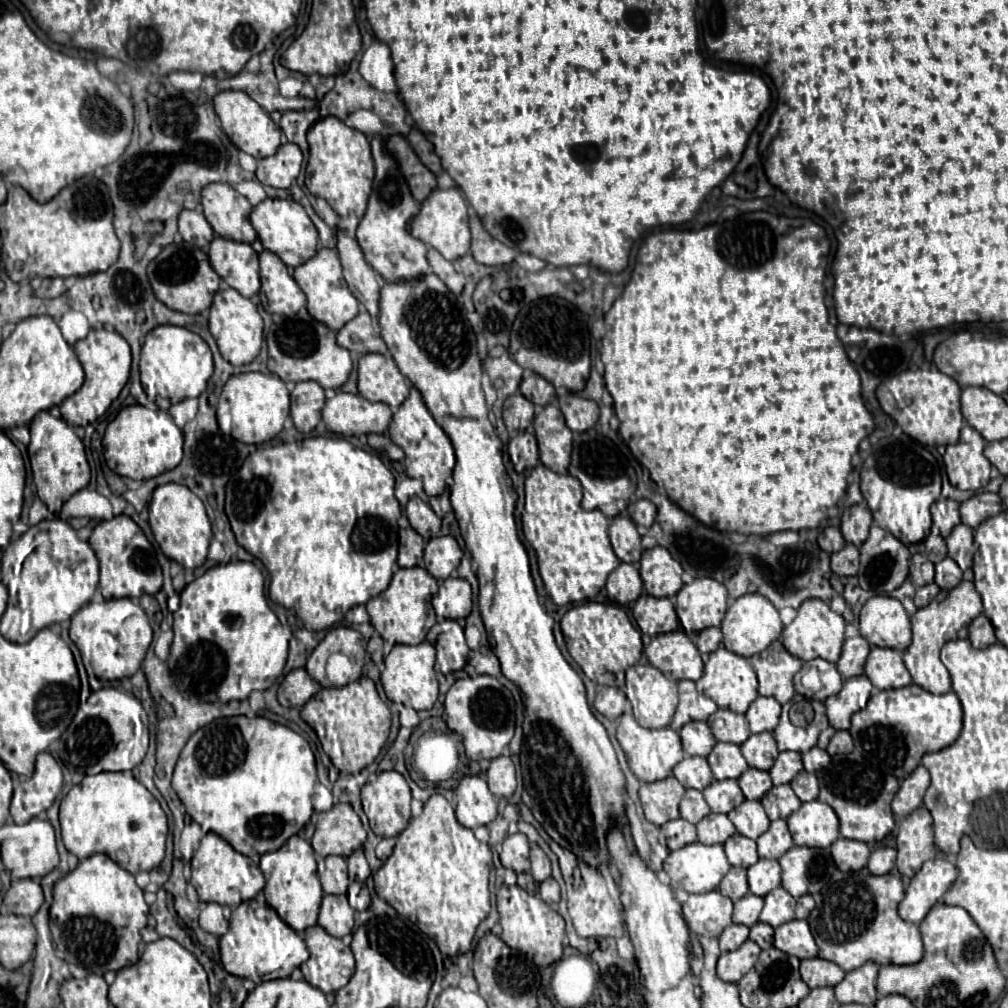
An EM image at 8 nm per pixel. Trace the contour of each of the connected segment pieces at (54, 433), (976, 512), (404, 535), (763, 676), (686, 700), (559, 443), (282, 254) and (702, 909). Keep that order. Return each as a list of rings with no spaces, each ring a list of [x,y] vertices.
[[[39,412],[29,428],[31,428],[29,460],[33,470],[33,482],[37,484],[37,496],[49,508],[49,512],[55,514],[75,492],[83,490],[89,484],[91,470],[87,464],[85,446],[65,420],[53,418],[49,412]]]
[[[981,492],[981,494],[975,494],[973,498],[961,502],[961,522],[965,526],[977,528],[983,520],[997,516],[1001,510],[1003,510],[1003,504],[1001,504],[999,494]]]
[[[405,528],[399,530],[399,560],[397,564],[403,568],[417,566],[417,560],[423,558],[423,538],[413,530]]]
[[[779,640],[767,650],[749,658],[759,678],[759,694],[773,696],[779,704],[789,702],[795,696],[793,676],[801,670],[803,662],[789,654]]]
[[[683,680],[683,682],[679,682],[679,706],[673,716],[671,728],[681,730],[687,722],[707,720],[715,710],[717,710],[717,704],[711,698],[701,696],[695,690],[695,682]]]
[[[553,404],[535,416],[533,422],[541,462],[557,474],[567,474],[571,460],[571,430],[565,424],[561,410]]]
[[[267,198],[257,204],[251,212],[251,224],[259,234],[259,240],[265,250],[277,254],[287,266],[301,266],[309,258],[317,254],[319,248],[319,234],[313,226],[311,218],[303,210],[303,206],[295,200],[281,200],[281,198]]]
[[[719,890],[707,894],[691,894],[683,904],[683,918],[697,936],[719,936],[731,926],[733,902]]]

